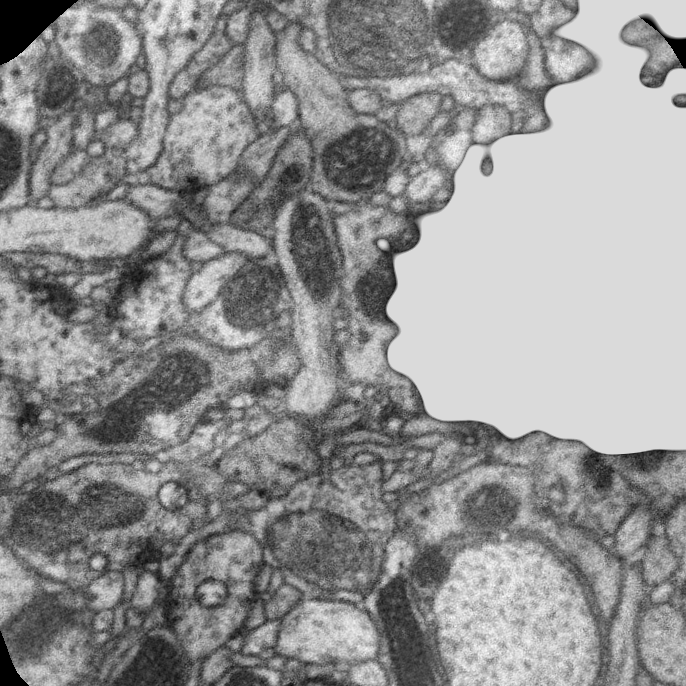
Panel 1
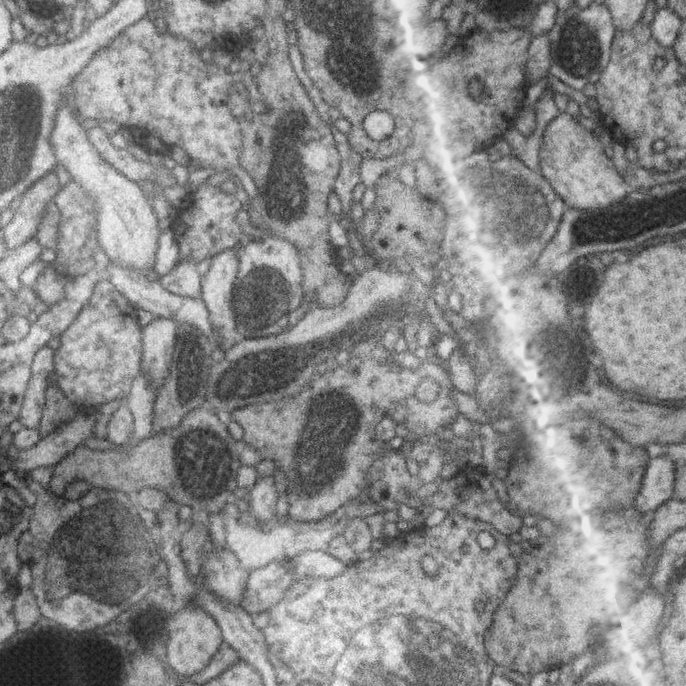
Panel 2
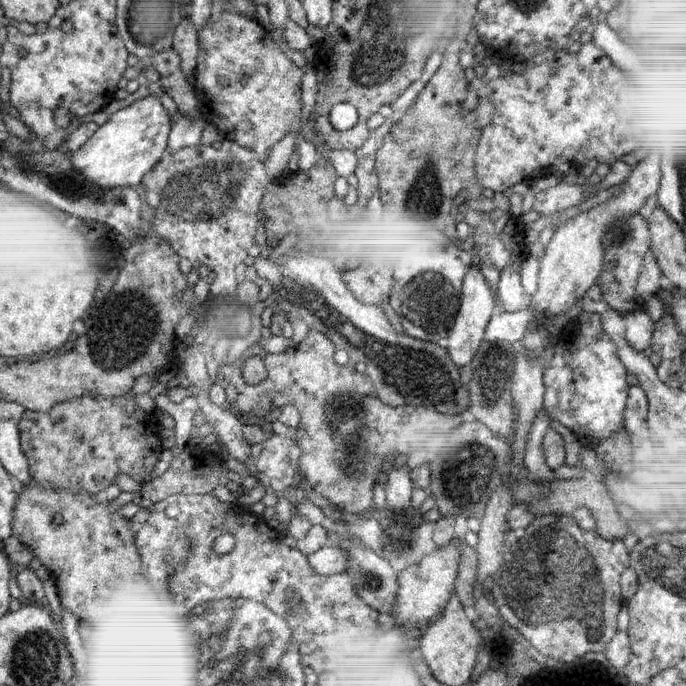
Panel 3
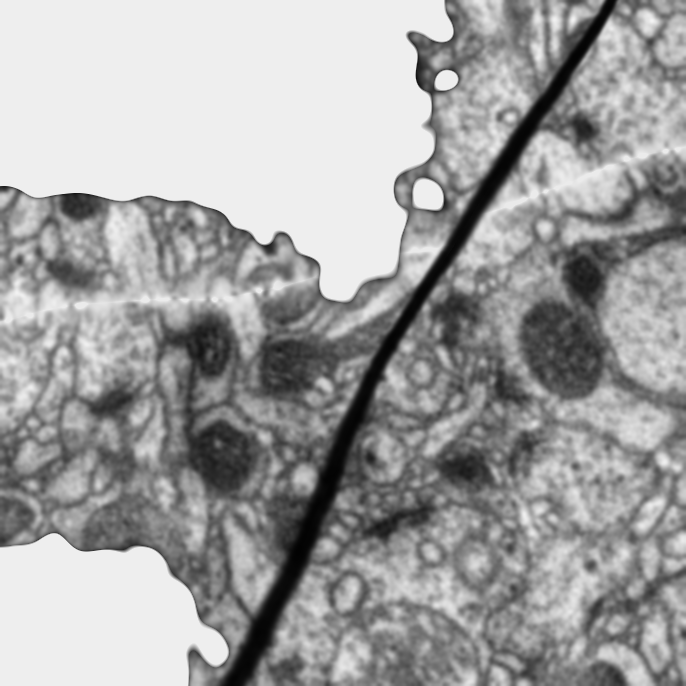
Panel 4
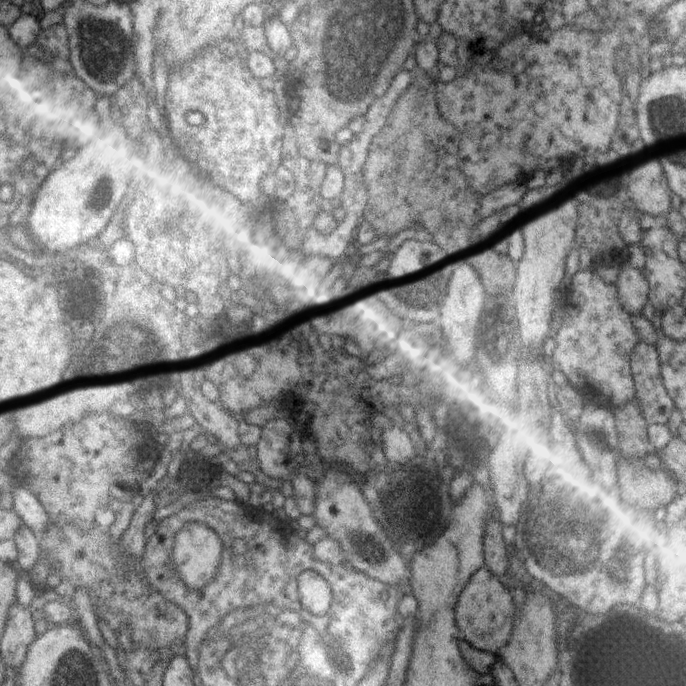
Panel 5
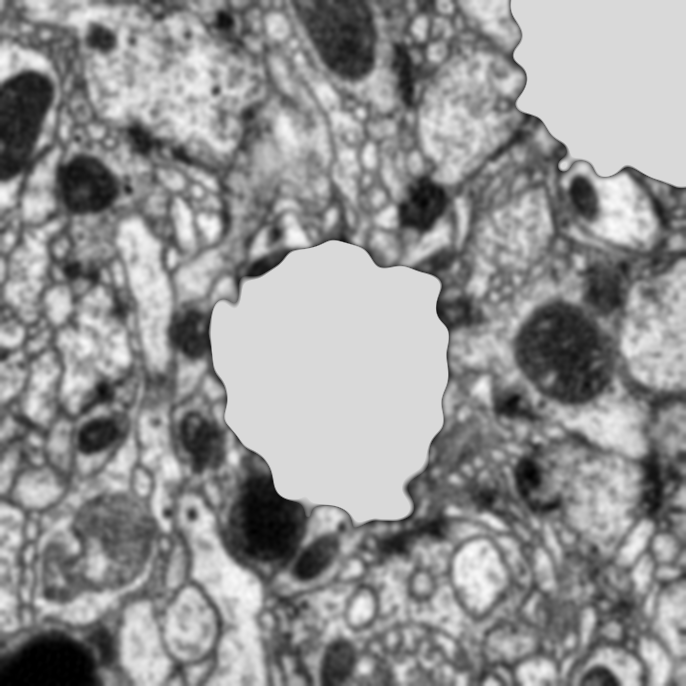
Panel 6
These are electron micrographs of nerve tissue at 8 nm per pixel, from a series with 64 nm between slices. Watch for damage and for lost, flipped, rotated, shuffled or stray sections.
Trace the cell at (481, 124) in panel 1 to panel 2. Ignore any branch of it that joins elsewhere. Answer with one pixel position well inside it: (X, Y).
(265, 587)

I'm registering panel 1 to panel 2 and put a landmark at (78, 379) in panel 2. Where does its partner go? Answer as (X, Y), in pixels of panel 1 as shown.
(217, 105)

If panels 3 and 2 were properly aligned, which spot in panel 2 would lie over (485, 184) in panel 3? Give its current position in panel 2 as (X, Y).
(228, 171)

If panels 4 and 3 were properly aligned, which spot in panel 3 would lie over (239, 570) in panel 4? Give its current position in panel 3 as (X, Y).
(447, 577)

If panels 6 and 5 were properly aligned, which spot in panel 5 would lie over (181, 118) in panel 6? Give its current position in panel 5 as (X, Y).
(520, 144)

